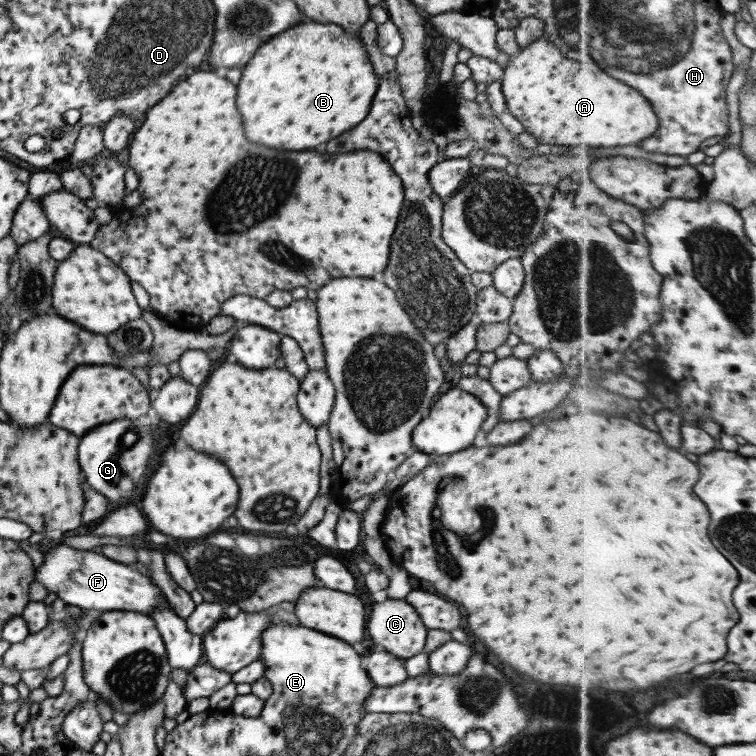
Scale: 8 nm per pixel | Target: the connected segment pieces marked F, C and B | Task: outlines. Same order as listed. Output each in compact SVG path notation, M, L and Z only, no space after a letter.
M56 542L43 553L43 562L34 569L34 580L43 584L48 592L53 592L65 605L73 605L84 610L122 610L149 615L166 598L148 576L141 574L130 565L105 558L90 550L77 550Z
M387 597L383 602L374 602L369 612L366 630L376 649L388 652L403 662L415 654L424 652L427 628L423 626L418 612L405 600Z
M307 19L275 34L275 38L269 37L240 70L237 110L243 116L245 138L275 150L311 150L353 128L366 117L378 85L378 78L359 38L352 37L339 25Z

